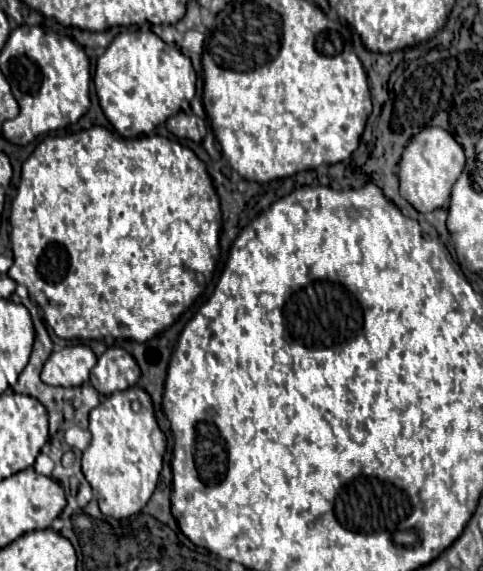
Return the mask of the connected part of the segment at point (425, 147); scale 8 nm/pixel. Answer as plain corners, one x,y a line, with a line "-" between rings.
424,127
410,143
406,143
406,151
398,163
398,179
400,179
400,195
420,213
430,213
442,207
450,199
450,191
462,173
466,163
462,145
442,127

